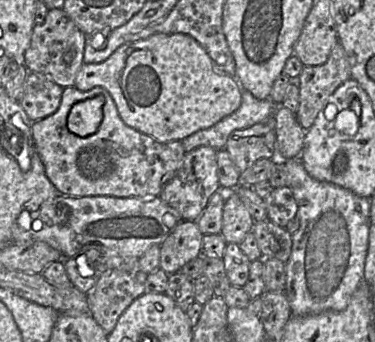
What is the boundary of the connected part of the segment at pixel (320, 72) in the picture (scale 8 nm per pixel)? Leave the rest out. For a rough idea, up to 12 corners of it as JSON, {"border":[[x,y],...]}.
{"border":[[338,41],[327,61],[297,78],[296,118],[304,130],[351,78]]}

